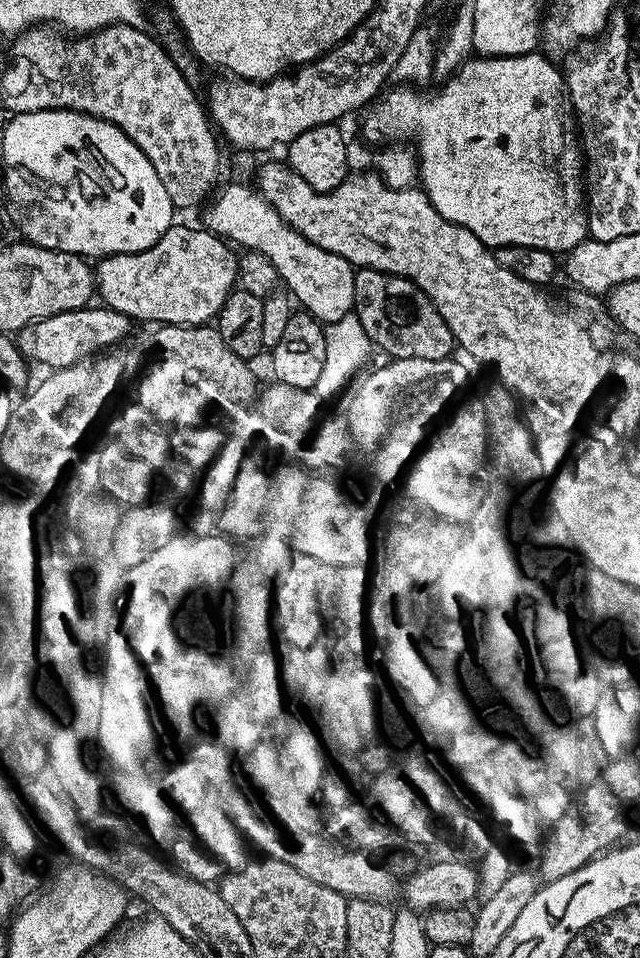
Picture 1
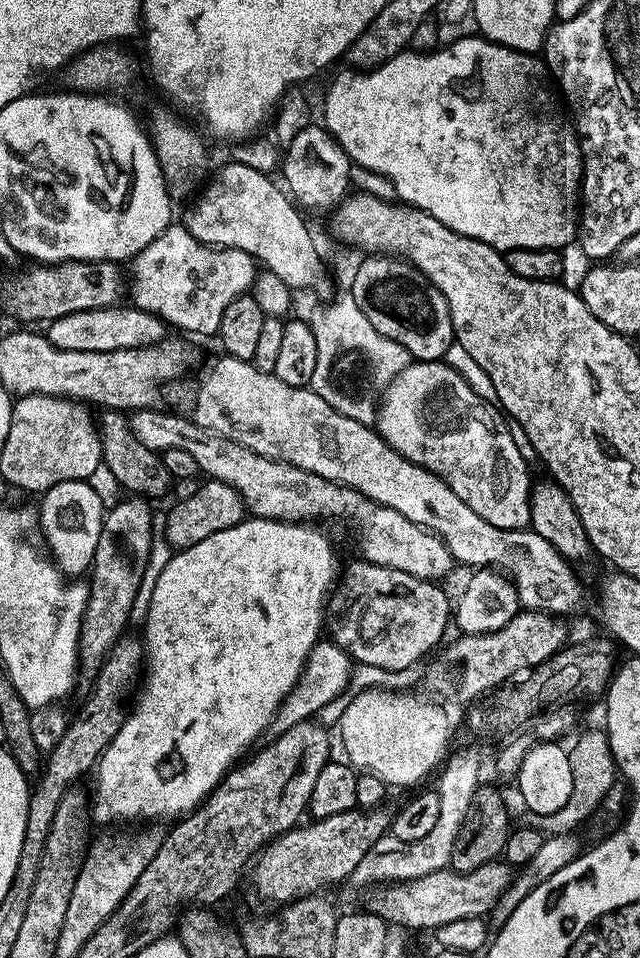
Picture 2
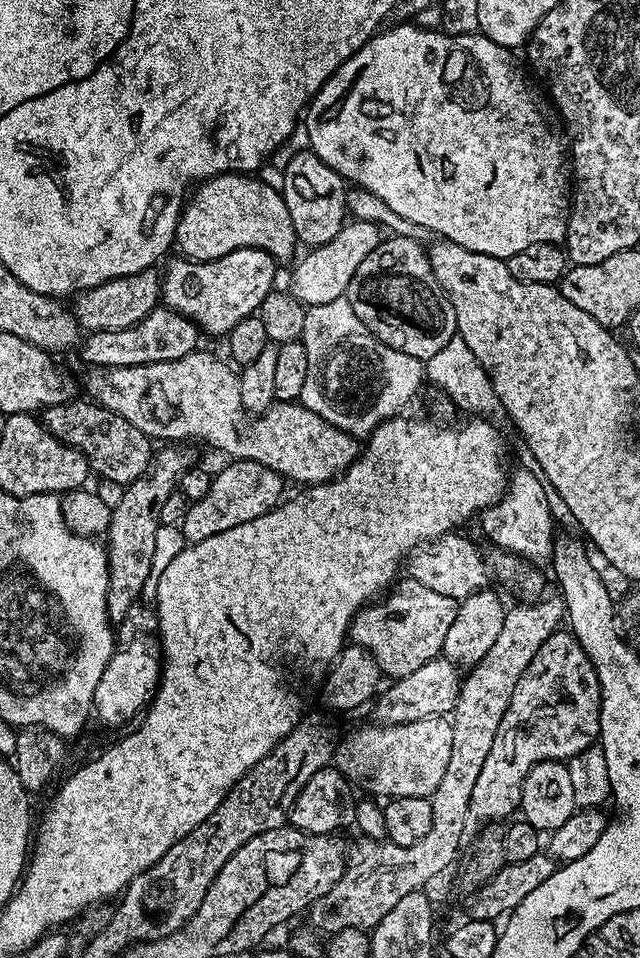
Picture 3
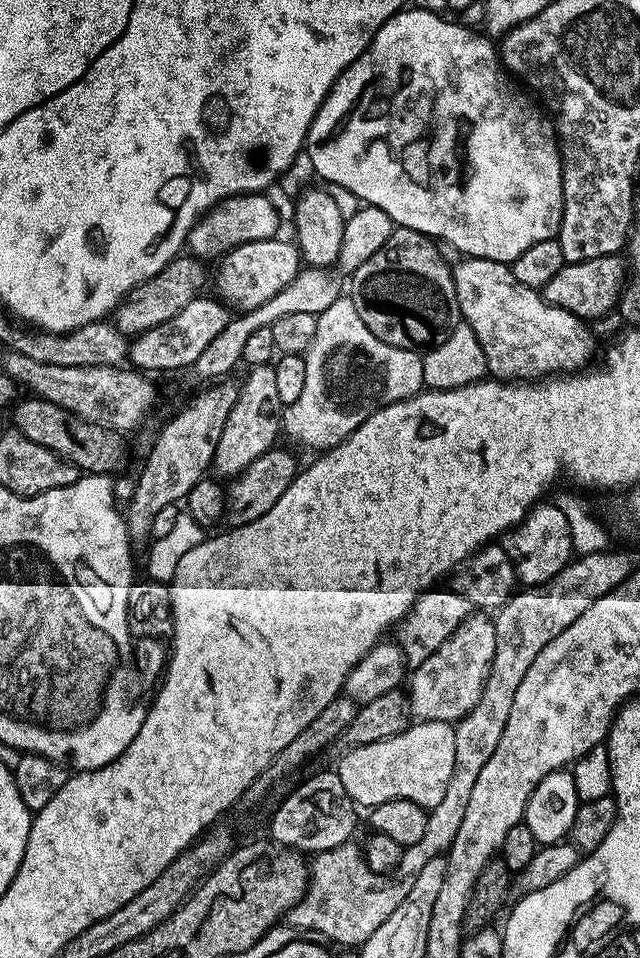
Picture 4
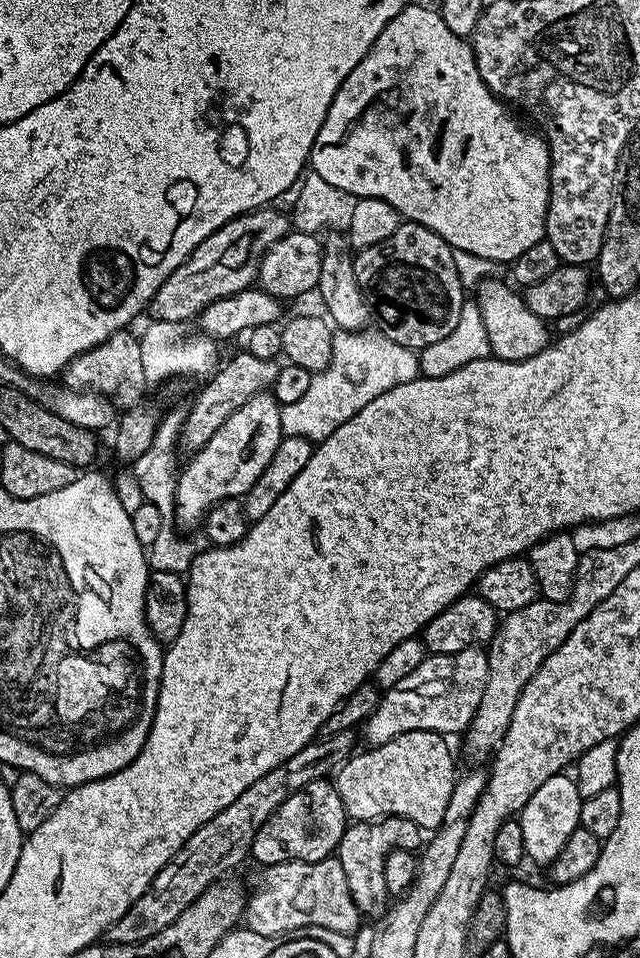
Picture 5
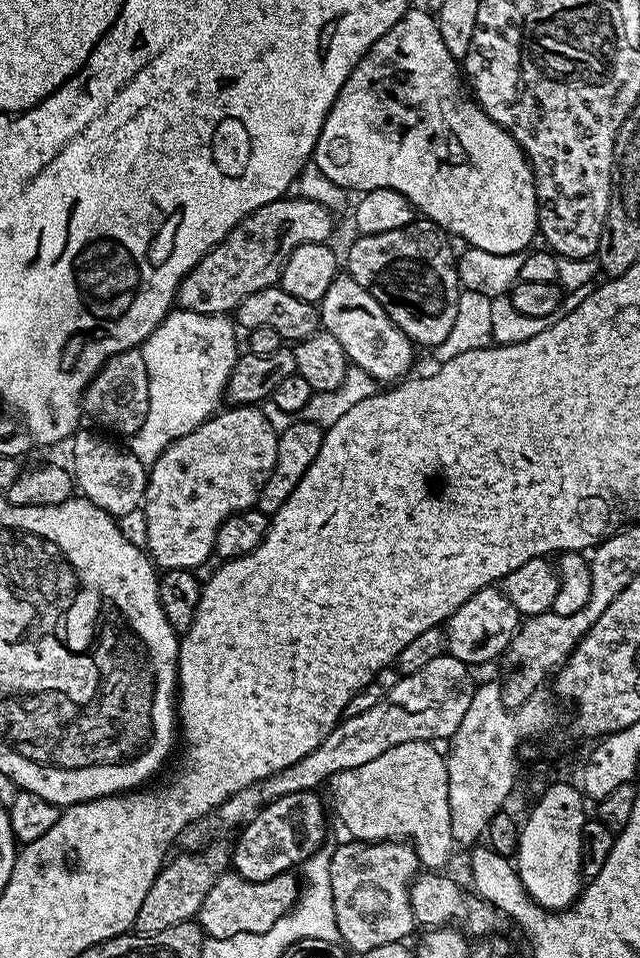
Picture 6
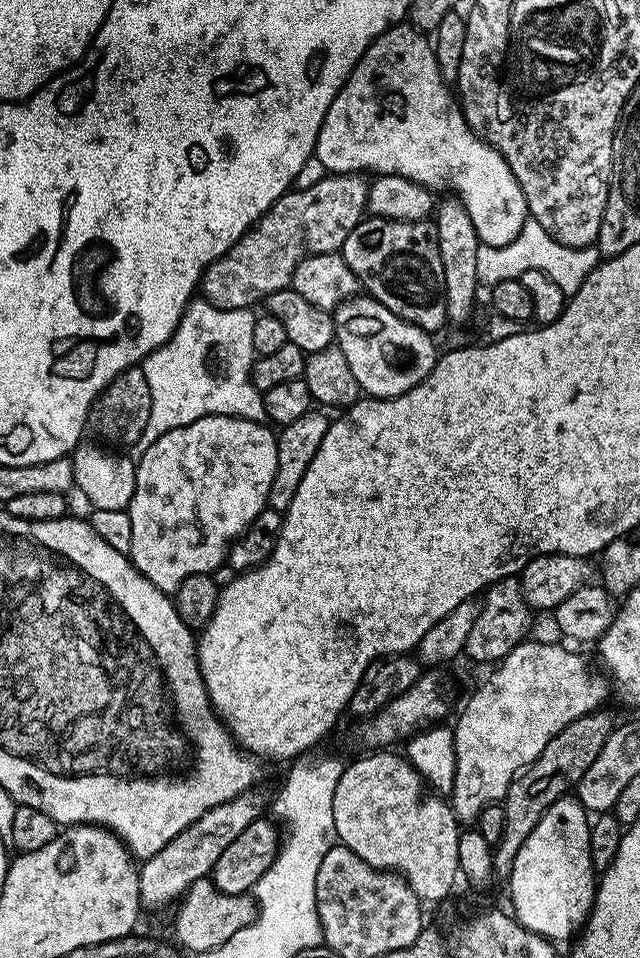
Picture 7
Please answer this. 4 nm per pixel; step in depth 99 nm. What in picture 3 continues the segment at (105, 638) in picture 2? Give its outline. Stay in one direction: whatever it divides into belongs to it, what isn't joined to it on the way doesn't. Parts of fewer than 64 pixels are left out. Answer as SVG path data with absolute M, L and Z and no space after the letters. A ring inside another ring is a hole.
M168 444L153 455L151 466L134 483L125 485L122 502L111 509L106 531L108 554L108 618L118 622L126 618L126 610L141 599L146 578L153 565L155 535L161 532L160 515L171 494L179 485L180 476L195 463L193 454L182 444Z

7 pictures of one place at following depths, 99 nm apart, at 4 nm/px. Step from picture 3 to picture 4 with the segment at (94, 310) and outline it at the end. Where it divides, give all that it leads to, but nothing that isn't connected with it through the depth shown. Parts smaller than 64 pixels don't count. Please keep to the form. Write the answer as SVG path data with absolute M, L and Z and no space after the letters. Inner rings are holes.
M181 254L174 257L165 268L154 278L142 282L134 290L130 290L124 300L117 305L114 313L114 323L123 336L135 338L140 333L150 330L150 326L158 326L174 318L186 306L186 302L196 299L205 291L203 259L197 259L191 254Z

